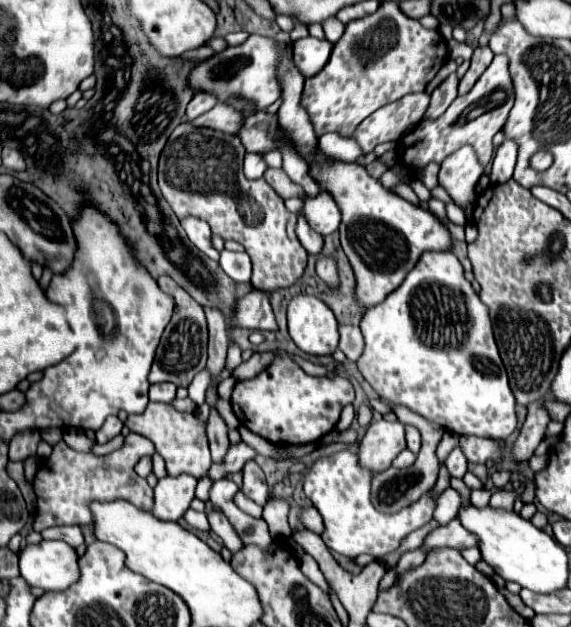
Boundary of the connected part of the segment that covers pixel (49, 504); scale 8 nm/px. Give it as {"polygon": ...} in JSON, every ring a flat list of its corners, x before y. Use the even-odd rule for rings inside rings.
{"polygon":[[129,434,125,444,119,450,113,450,107,456,95,456,91,452,71,450,65,442,53,446,53,454,39,468,33,488,36,494,33,530,41,532,49,526,61,524,93,524,91,502,113,502,127,500,141,510,151,510,153,490,147,480,139,478,133,466,143,454,153,454,153,444,141,434]]}

